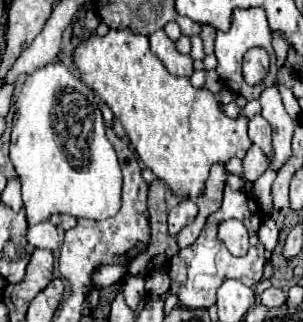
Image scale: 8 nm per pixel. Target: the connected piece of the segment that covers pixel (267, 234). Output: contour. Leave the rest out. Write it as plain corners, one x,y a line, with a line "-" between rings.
268,217
262,225
260,225
260,231
258,231
258,237
262,241
262,245
266,247
266,251
272,251
276,245
278,245
278,235
280,235
280,229
276,225
276,221
272,217

